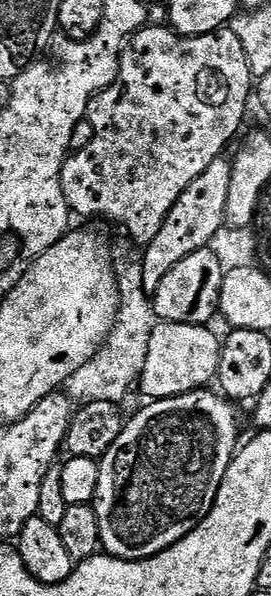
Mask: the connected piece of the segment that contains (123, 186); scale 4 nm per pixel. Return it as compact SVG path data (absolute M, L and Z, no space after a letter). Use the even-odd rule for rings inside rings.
M165 24L153 25L140 30L127 41L126 48L122 51L117 79L90 100L88 125L94 128L90 142L79 153L71 152L62 168L62 190L71 210L77 216L79 213L82 217L107 217L108 220L115 221L134 240L130 241L138 247L145 247L148 243L152 243L152 239L156 239L160 227L164 227L164 219L172 211L172 207L176 207L176 199L180 199L180 195L188 191L192 179L200 179L200 175L204 175L204 171L208 171L208 167L212 167L212 163L225 154L222 152L225 151L226 144L237 135L238 128L246 117L246 104L252 101L252 74L248 67L248 59L244 55L240 39L236 39L232 30L223 27L208 35L181 37Z

